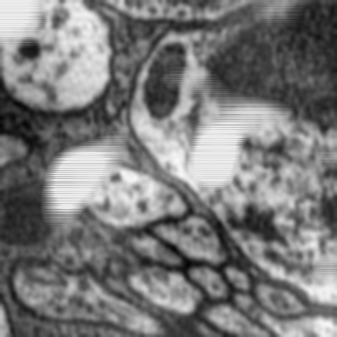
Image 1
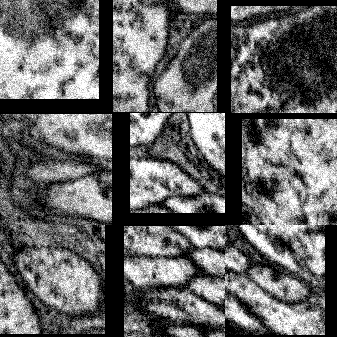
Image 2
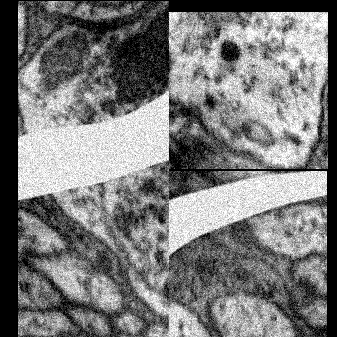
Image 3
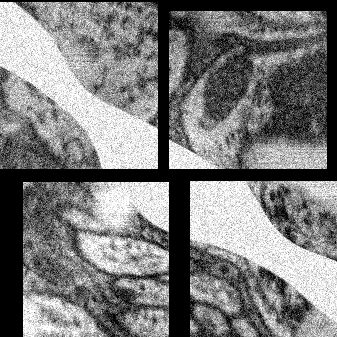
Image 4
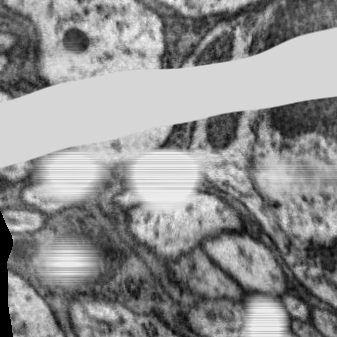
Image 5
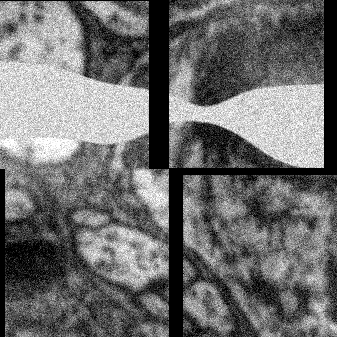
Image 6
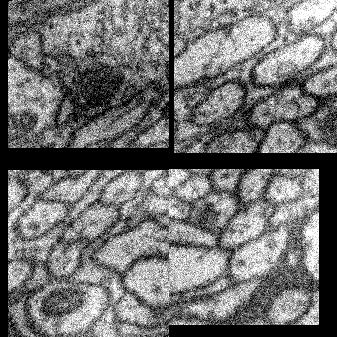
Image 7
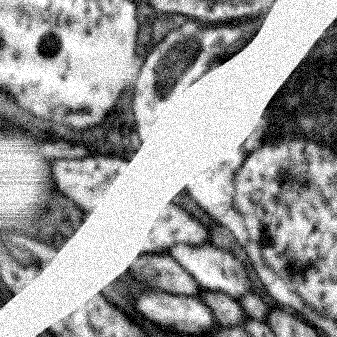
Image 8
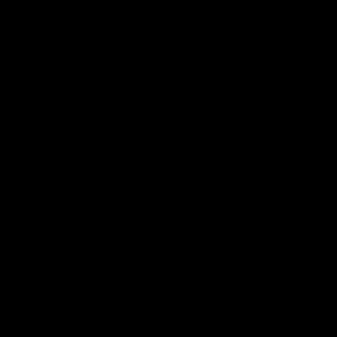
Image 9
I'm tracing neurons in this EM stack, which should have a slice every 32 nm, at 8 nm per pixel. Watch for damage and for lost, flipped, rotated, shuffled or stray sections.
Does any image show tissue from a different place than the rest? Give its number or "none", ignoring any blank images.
7

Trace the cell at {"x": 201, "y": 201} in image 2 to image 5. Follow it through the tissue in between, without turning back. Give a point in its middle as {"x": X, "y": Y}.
{"x": 255, "y": 267}

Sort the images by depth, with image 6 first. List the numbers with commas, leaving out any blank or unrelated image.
6, 1, 5, 8, 4, 3, 2

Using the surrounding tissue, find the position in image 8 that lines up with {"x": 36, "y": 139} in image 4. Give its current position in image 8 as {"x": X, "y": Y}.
{"x": 16, "y": 110}

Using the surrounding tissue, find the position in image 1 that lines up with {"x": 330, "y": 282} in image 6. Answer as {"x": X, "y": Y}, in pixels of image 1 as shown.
{"x": 325, "y": 208}

